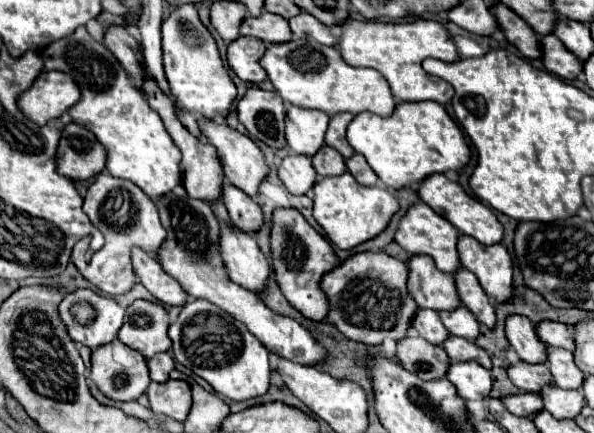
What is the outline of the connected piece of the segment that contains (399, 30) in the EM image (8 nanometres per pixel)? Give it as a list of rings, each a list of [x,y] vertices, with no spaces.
[[[415,19],[407,23],[363,23],[363,21],[349,21],[341,25],[343,35],[339,37],[339,51],[343,59],[353,67],[371,67],[377,69],[389,83],[393,97],[403,103],[415,101],[435,101],[445,105],[453,97],[453,87],[421,69],[421,61],[427,57],[441,59],[441,61],[457,61],[459,51],[449,35],[449,31],[437,21]]]

